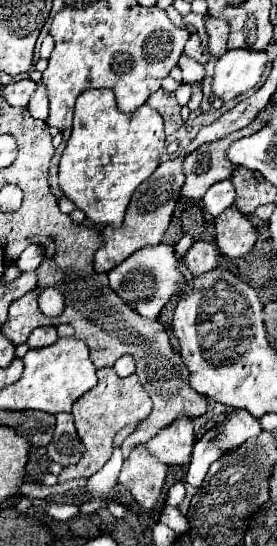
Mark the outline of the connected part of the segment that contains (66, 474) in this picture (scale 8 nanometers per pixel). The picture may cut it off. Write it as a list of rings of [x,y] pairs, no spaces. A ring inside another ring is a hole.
[[[103,367],[97,371],[97,377],[99,377],[97,387],[87,391],[87,395],[81,395],[81,399],[77,399],[73,403],[73,411],[71,411],[75,417],[77,435],[79,435],[85,451],[75,465],[63,467],[63,471],[57,475],[57,483],[65,483],[71,479],[83,479],[83,477],[89,477],[95,471],[99,471],[112,455],[115,433],[121,427],[129,425],[131,421],[141,421],[145,415],[151,413],[151,399],[145,393],[145,389],[141,387],[137,375],[119,377],[113,371],[113,367]]]

